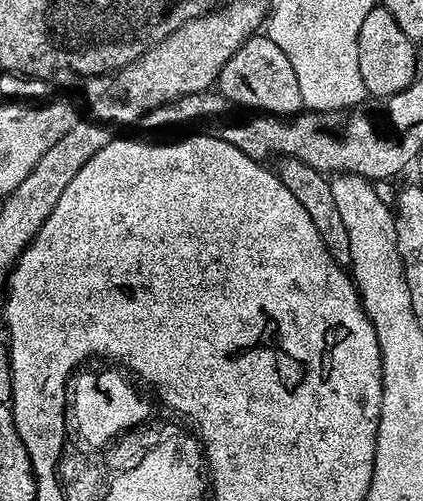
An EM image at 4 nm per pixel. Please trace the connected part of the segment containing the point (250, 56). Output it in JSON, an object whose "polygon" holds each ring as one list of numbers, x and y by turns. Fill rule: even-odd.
{"polygon":[[262,33,240,45,240,49,228,57,224,69,220,69,216,87,224,97,251,112,291,117,303,110,300,85,296,81,292,61,284,57,280,45]]}

